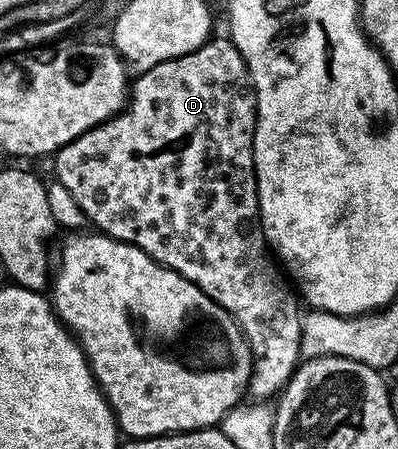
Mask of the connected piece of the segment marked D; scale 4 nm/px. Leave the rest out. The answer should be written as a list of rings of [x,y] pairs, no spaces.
[[[216,36],[205,42],[202,48],[198,48],[186,56],[166,60],[154,68],[143,71],[137,78],[140,79],[137,82],[135,79],[131,83],[130,97],[119,114],[107,118],[102,124],[90,128],[85,134],[70,140],[70,144],[66,144],[56,151],[54,155],[56,178],[68,189],[69,196],[80,205],[81,212],[96,225],[93,227],[99,233],[106,234],[109,238],[117,238],[120,242],[129,242],[131,246],[137,246],[139,250],[149,254],[154,261],[178,272],[186,280],[193,282],[199,290],[206,292],[206,296],[210,296],[210,300],[214,300],[222,308],[226,308],[229,316],[240,325],[240,331],[244,333],[244,339],[252,349],[252,378],[248,382],[247,393],[253,394],[251,397],[256,400],[267,399],[269,397],[267,394],[274,393],[273,395],[275,395],[277,391],[288,385],[301,361],[300,323],[302,309],[300,310],[301,303],[298,301],[289,279],[282,273],[277,259],[264,238],[264,229],[260,223],[260,205],[256,191],[257,173],[254,168],[256,154],[252,151],[254,132],[256,131],[256,95],[252,88],[252,82],[248,79],[248,66],[244,63],[244,58],[237,46],[232,45],[227,37]]]

